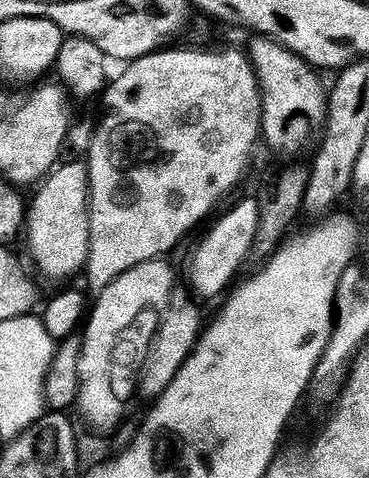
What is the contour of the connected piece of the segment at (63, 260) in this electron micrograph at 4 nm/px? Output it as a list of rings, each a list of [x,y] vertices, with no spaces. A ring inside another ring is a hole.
[[[61,162],[48,173],[37,186],[37,193],[25,212],[24,238],[26,247],[37,269],[50,279],[64,279],[83,268],[88,256],[89,211],[88,211],[88,166],[85,162]]]

